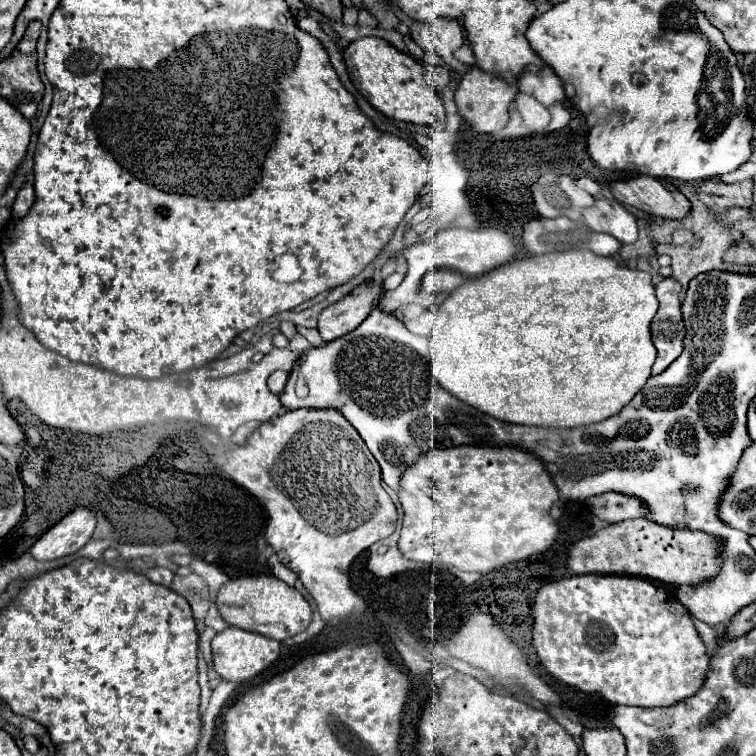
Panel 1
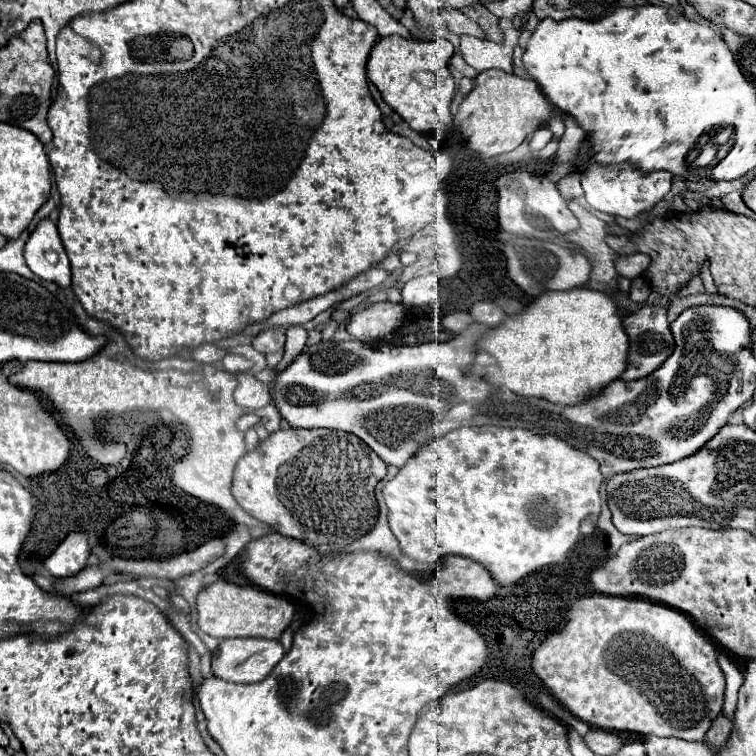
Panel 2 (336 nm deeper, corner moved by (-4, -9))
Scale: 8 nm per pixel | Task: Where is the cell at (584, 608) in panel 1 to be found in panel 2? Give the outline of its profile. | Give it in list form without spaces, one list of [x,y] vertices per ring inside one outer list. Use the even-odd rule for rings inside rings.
[[[592,593],[570,605],[564,627],[556,635],[546,637],[534,651],[532,669],[562,705],[590,725],[700,741],[724,703],[724,673],[716,657],[718,651],[712,641],[682,611],[650,599]]]

